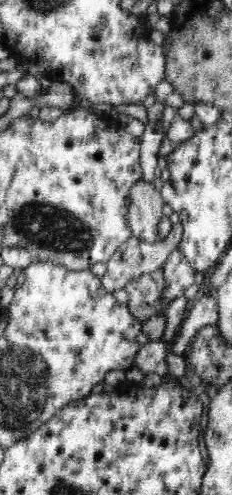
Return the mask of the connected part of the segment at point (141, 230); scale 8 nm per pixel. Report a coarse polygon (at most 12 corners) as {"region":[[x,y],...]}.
{"region":[[140,176],[127,220],[133,238],[158,241],[161,190]]}

